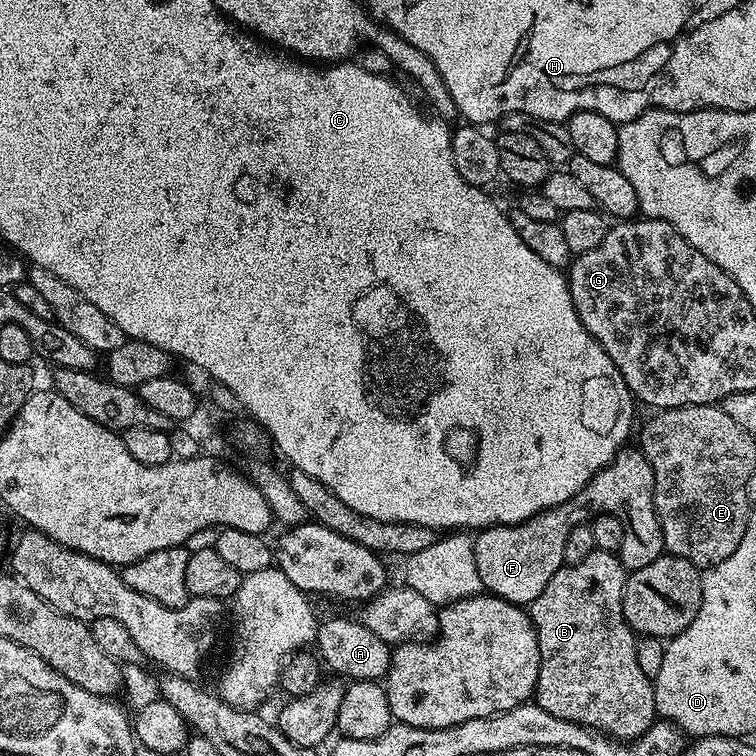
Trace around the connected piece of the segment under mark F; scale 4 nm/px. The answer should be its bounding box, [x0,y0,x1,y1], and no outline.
[474,446,665,606]

